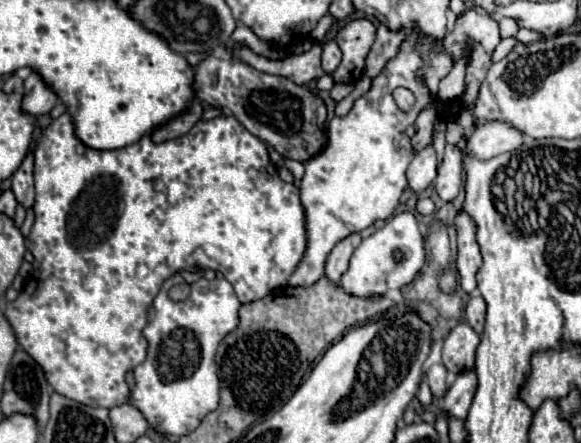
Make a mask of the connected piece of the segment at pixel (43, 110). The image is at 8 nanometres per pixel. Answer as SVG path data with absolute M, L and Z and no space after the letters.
M31 72L23 84L21 110L31 116L41 116L41 114L49 114L55 102L57 96L43 84L43 80L35 72Z

